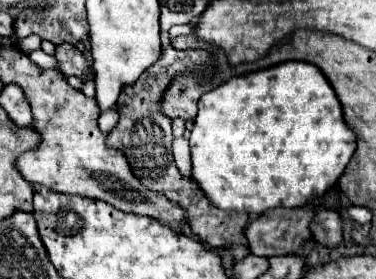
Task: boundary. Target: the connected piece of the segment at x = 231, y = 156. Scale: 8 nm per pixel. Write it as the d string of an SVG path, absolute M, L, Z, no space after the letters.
M285 61L277 66L231 78L209 90L199 100L199 114L191 130L191 178L207 194L209 202L223 210L261 214L269 208L297 208L323 196L345 170L355 136L347 128L341 104L323 72L303 61Z

